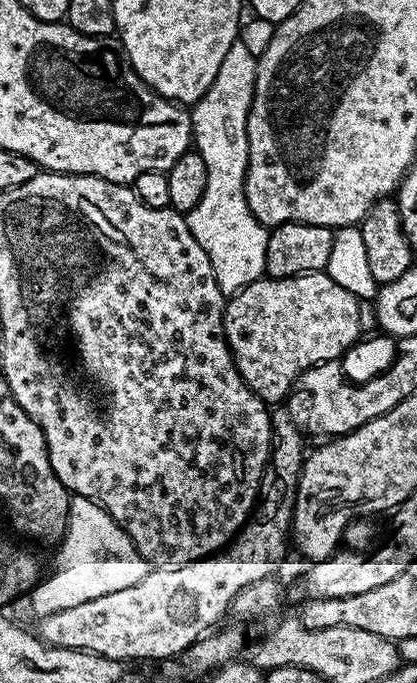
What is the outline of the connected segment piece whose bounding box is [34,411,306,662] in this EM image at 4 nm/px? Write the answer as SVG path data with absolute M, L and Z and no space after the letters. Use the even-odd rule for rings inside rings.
M273 411L272 417L272 452L268 455L268 467L264 469L264 478L262 481L262 495L258 500L258 516L260 512L260 520L253 519L240 529L235 541L228 545L223 554L213 554L204 556L201 560L192 560L186 564L179 566L160 566L155 570L150 570L146 574L146 578L142 582L138 582L134 586L126 586L126 590L114 590L114 594L102 594L102 598L90 598L90 602L82 602L79 606L70 606L66 610L58 610L58 614L50 614L49 616L39 617L37 628L34 628L35 635L40 637L43 644L49 644L55 648L65 648L66 650L78 650L79 652L93 652L99 656L105 656L111 660L121 662L129 662L128 660L156 660L155 662L163 662L169 658L179 657L182 653L193 644L194 641L200 639L209 630L215 629L221 623L220 619L225 615L229 615L234 598L246 586L250 586L259 580L267 580L273 575L272 572L284 560L288 548L290 552L290 529L292 526L292 511L294 510L294 502L296 501L296 484L300 481L300 468L304 465L304 457L306 455L306 447L304 448L305 433L299 424L291 415L288 416L284 412Z

